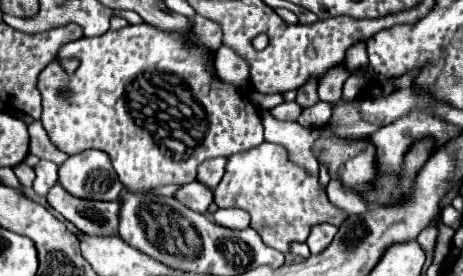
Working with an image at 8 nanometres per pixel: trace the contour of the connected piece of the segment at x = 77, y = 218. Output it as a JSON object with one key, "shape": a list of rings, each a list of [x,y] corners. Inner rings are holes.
{"shape":[[[58,182],[50,188],[46,198],[48,204],[80,232],[116,234],[118,230],[118,202],[82,200],[66,192]]]}

